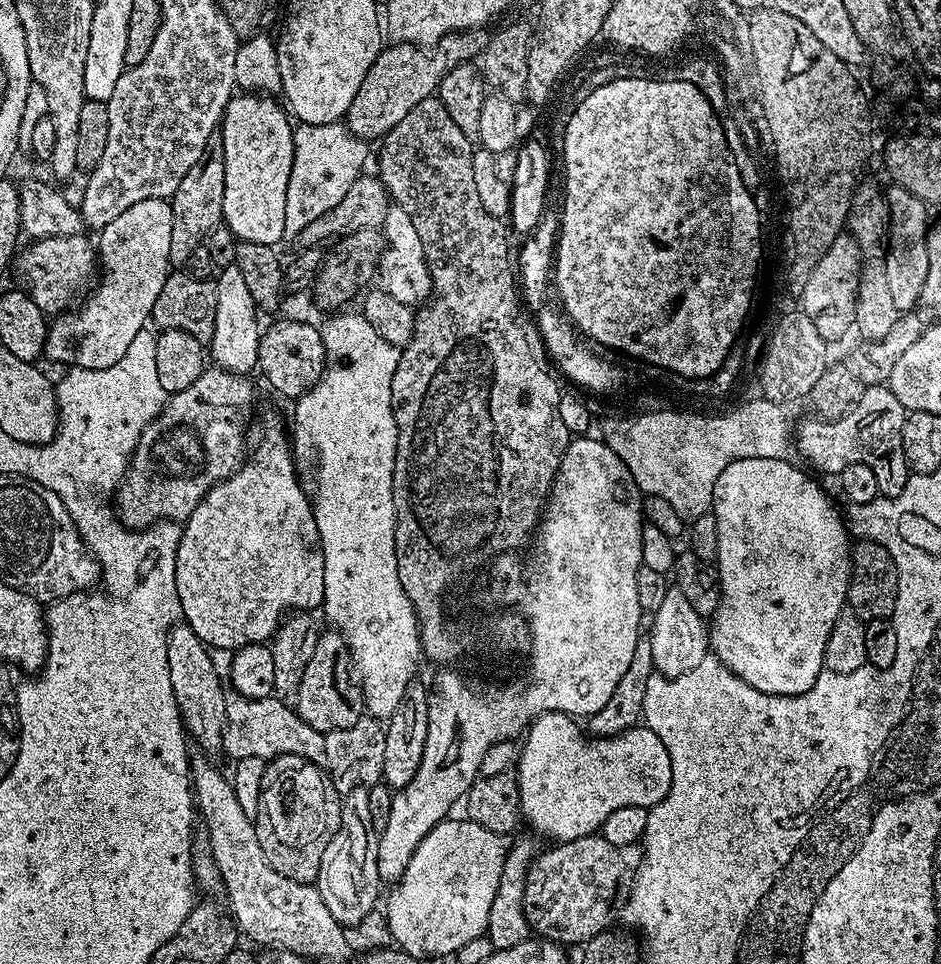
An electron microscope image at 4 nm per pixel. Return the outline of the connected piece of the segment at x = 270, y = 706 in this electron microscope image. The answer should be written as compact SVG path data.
M228 694L224 697L224 731L220 733L220 743L232 755L233 761L242 758L262 758L270 761L275 756L294 754L313 764L323 765L325 749L325 733L314 730L306 722L302 722L295 707L288 708L283 699L275 695L267 696L261 700L252 700L248 696Z

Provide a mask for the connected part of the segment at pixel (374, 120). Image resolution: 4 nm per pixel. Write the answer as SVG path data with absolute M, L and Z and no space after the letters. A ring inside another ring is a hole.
M469 30L467 32L452 32L449 36L443 36L440 43L431 50L399 42L389 43L389 48L388 45L381 47L376 61L372 63L362 82L362 86L358 86L358 94L354 94L354 100L350 102L346 115L347 131L352 132L353 135L365 142L379 141L394 126L398 126L398 122L402 122L402 118L406 118L406 114L410 114L410 110L414 106L418 106L418 102L433 95L439 89L444 75L450 70L454 70L454 66L475 61L483 53L485 43L486 36L483 31Z

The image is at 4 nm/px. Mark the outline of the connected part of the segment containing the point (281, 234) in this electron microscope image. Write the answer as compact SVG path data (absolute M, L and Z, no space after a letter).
M268 94L233 95L224 107L218 140L220 136L220 148L224 151L223 223L237 241L276 246L286 236L286 186L294 156L294 124L281 101L271 98Z

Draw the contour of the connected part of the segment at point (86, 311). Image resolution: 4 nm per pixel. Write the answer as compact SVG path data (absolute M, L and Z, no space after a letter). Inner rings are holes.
M146 198L142 202L134 202L134 206L130 206L130 210L122 210L122 214L118 214L118 218L114 218L114 222L99 229L100 285L96 289L93 287L83 297L84 305L82 305L82 300L75 310L60 313L49 323L44 343L44 356L47 359L50 358L56 364L64 364L63 366L73 368L106 370L106 366L114 366L114 362L118 362L124 357L126 350L130 350L130 342L134 342L134 338L138 338L138 334L145 331L146 325L151 321L154 301L158 299L158 293L161 292L162 286L166 286L166 278L170 274L171 225L171 203L168 200Z

